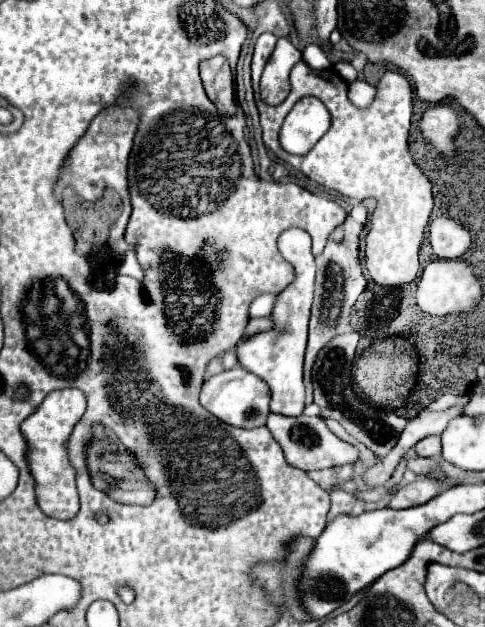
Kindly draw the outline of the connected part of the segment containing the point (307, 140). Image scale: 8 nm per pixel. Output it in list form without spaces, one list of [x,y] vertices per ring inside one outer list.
[[[300,98],[286,116],[280,130],[280,144],[290,154],[308,154],[310,148],[328,132],[330,114],[326,106],[314,98]]]

